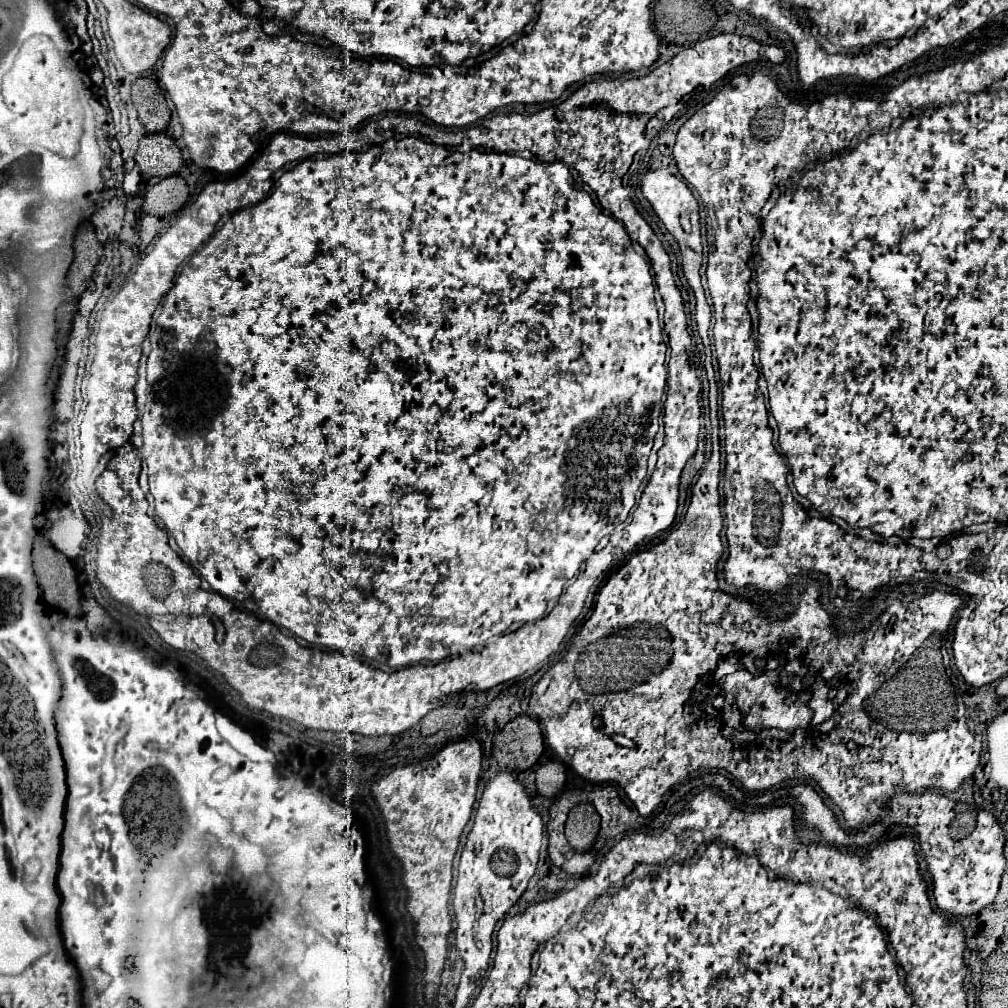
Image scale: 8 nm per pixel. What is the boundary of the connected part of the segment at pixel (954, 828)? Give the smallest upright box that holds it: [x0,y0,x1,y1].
[867,793,1005,917]

